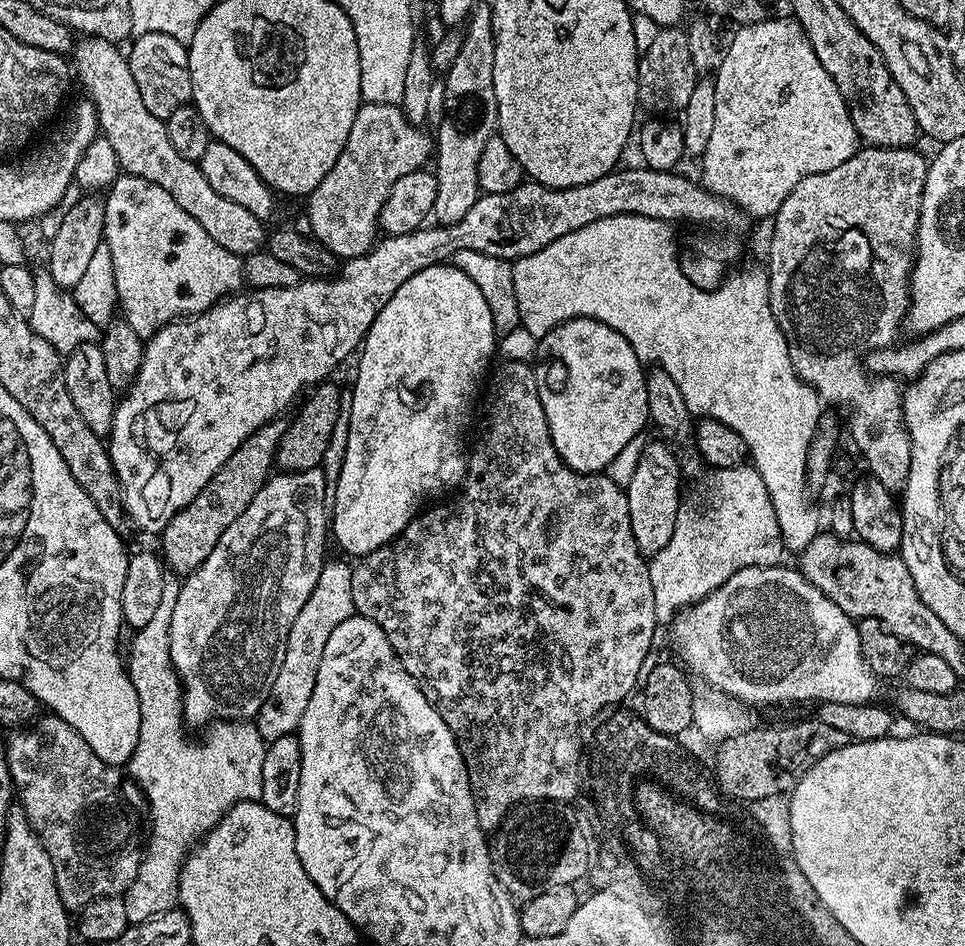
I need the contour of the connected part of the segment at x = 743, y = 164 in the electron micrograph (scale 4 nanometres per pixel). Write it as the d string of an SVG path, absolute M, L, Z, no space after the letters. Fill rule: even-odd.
M769 18L757 24L746 24L735 29L732 41L728 44L728 53L724 57L721 55L718 60L718 67L714 72L716 89L714 90L714 131L710 134L710 143L706 145L706 150L702 157L704 163L704 177L702 183L709 192L715 196L721 196L728 203L736 205L739 211L752 216L775 217L776 212L782 206L782 202L810 174L822 174L826 170L834 170L834 166L842 166L846 158L850 158L858 149L858 137L854 130L854 122L848 113L846 102L842 94L838 94L838 86L834 86L834 78L822 70L822 62L818 62L818 54L814 54L814 46L808 41L808 36L804 29L796 23L795 19L775 20Z

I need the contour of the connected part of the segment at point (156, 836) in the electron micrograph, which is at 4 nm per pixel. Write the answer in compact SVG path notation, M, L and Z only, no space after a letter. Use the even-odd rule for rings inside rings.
M176 578L165 579L162 602L158 602L150 622L146 622L144 628L135 629L133 636L136 637L132 645L126 648L128 677L130 682L134 682L134 691L138 694L138 710L142 714L142 722L138 726L138 746L134 746L134 754L127 762L126 771L140 783L148 799L148 808L152 811L152 837L149 840L147 837L146 851L138 874L123 895L129 925L146 922L155 915L175 909L180 898L180 867L184 864L185 856L235 804L243 800L260 800L262 794L262 764L266 742L262 734L258 734L255 723L247 720L221 720L213 723L203 733L205 736L201 744L191 744L184 737L184 693L168 653L168 623L170 614L174 614L174 602L178 602L181 585L179 579L172 579Z

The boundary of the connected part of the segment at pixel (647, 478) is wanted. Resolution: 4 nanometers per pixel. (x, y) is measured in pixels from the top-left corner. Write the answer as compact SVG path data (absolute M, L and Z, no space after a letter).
M649 441L639 456L638 466L628 485L625 485L629 507L631 534L636 548L645 557L651 558L670 542L677 525L677 512L682 503L680 496L680 468L674 451L665 441Z

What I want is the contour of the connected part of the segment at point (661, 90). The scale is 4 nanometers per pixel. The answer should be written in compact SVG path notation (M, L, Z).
M679 27L660 28L657 36L648 44L648 49L639 53L638 66L638 104L648 114L664 114L660 112L679 113L690 102L690 94L694 94L694 86L698 73L691 61L691 46L688 44L687 31Z

